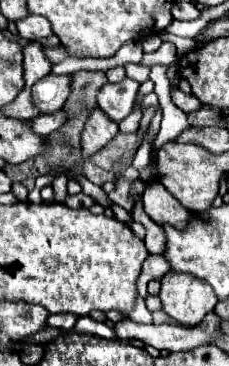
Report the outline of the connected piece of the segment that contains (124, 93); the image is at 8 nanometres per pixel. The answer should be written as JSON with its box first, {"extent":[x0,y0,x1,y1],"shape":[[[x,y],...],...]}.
{"extent":[98,78,140,124],"shape":[[[124,78],[118,84],[106,84],[98,94],[98,108],[118,124],[132,112],[138,88],[140,84],[130,78]]]}

